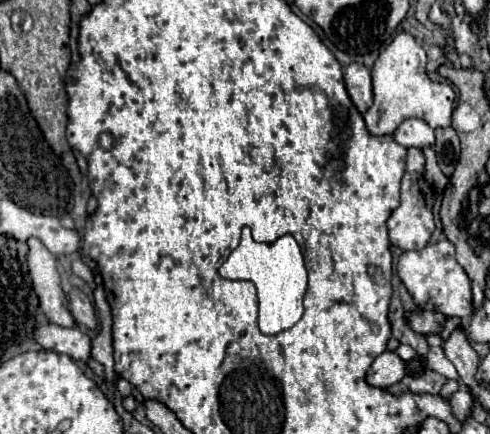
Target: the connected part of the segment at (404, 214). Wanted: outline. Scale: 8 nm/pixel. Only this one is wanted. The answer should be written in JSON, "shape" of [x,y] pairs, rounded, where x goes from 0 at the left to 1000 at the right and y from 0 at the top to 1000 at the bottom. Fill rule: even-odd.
{"shape":[[[833,341],[833,382],[829,401],[820,410],[820,442],[816,442],[816,475],[800,488],[792,507],[792,544],[796,558],[820,576],[857,576],[873,562],[882,535],[886,535],[886,502],[882,502],[882,475],[886,475],[886,442],[865,415],[865,355],[849,341]]]}

